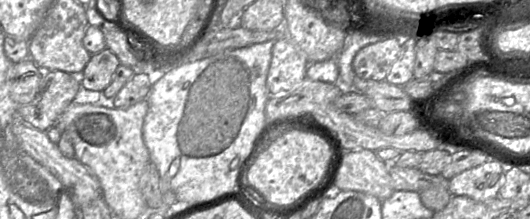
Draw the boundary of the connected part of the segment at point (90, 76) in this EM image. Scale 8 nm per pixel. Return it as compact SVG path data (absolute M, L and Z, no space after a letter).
M108 48L93 54L83 72L77 76L81 88L92 92L103 92L119 65L119 59Z

